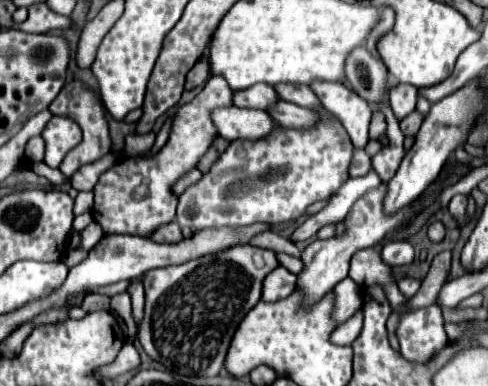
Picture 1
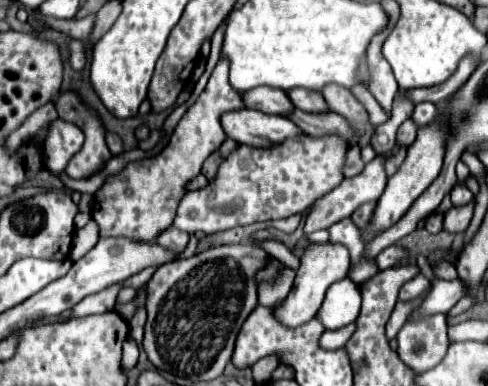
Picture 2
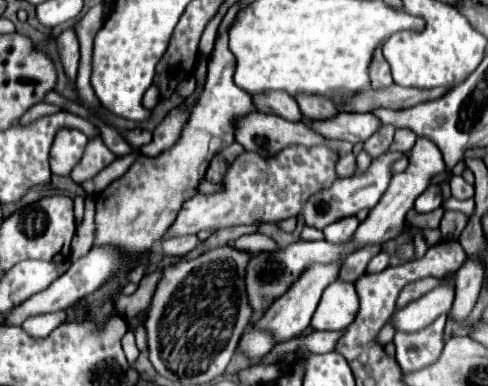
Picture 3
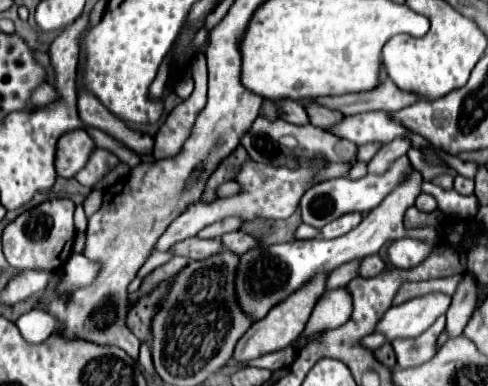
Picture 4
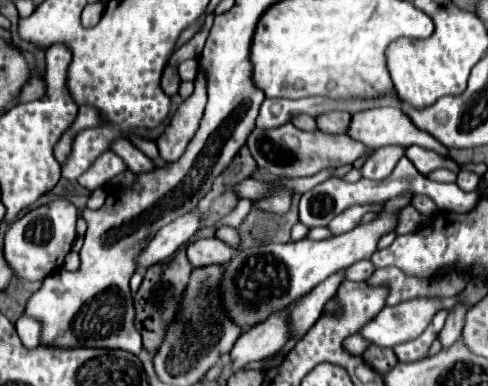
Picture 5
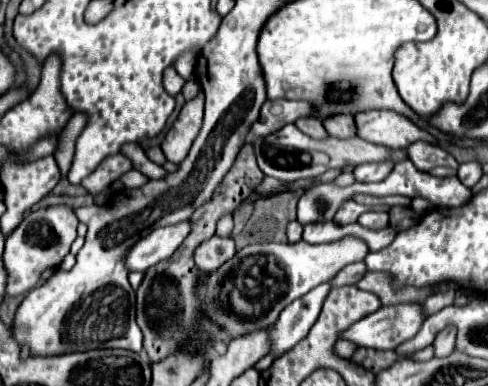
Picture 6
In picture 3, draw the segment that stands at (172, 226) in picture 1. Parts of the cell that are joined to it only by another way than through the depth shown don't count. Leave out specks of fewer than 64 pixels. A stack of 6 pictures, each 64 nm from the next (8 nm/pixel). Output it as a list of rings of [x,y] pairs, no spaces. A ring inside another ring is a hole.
[[[174,236],[172,240],[162,240],[160,246],[168,256],[184,256],[190,250],[194,250],[198,246],[198,238],[196,236]]]

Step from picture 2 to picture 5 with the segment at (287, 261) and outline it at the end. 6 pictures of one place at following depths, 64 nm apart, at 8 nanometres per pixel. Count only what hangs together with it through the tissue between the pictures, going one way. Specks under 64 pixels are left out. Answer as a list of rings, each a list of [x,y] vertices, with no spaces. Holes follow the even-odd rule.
[[[220,228],[218,232],[216,232],[216,236],[218,238],[222,238],[222,240],[232,240],[232,244],[228,244],[228,246],[232,246],[236,252],[240,252],[240,234],[238,234],[238,230],[236,228]]]

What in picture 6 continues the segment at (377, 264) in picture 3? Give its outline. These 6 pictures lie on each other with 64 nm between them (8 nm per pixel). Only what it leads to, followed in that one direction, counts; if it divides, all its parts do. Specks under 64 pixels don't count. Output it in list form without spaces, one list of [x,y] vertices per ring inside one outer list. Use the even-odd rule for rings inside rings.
[[[354,262],[354,264],[344,266],[330,282],[332,282],[334,288],[344,286],[344,284],[356,284],[364,274],[366,274],[366,264],[364,262]]]

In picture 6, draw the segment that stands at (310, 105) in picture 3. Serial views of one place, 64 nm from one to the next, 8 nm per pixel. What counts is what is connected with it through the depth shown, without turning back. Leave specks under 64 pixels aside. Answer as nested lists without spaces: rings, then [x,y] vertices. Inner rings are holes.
[[[330,116],[328,120],[322,120],[324,122],[324,130],[330,134],[330,136],[336,136],[336,138],[350,138],[350,136],[356,136],[356,126],[354,126],[354,116]]]

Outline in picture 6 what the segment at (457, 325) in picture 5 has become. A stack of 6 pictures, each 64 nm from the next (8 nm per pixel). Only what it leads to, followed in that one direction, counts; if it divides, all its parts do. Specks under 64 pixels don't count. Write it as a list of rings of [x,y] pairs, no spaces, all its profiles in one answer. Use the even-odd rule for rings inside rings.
[[[448,326],[444,332],[440,332],[434,340],[434,350],[436,356],[448,356],[454,350],[454,342],[456,342],[456,328]]]

